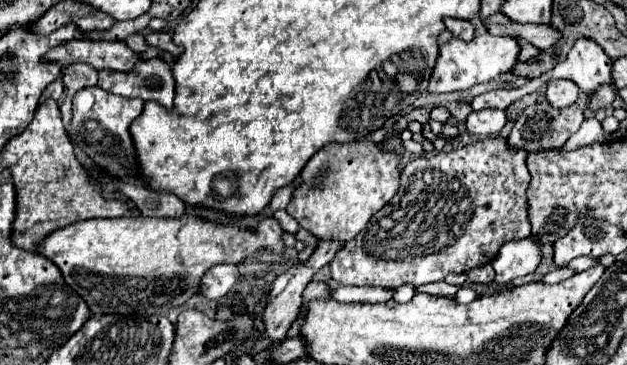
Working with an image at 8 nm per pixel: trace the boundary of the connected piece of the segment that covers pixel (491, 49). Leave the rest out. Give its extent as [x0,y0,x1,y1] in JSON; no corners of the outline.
[428,32,520,94]

